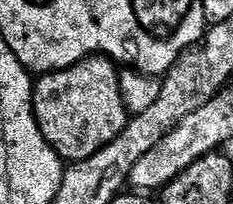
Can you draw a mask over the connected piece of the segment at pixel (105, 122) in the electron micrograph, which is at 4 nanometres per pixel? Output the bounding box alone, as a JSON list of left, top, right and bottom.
[34,55,129,162]

